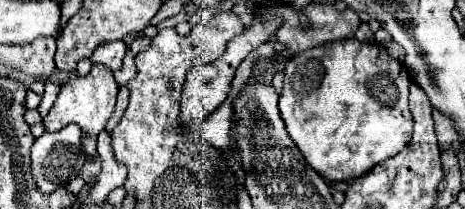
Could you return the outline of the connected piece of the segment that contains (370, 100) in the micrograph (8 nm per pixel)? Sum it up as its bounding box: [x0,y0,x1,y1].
[278,39,414,183]

